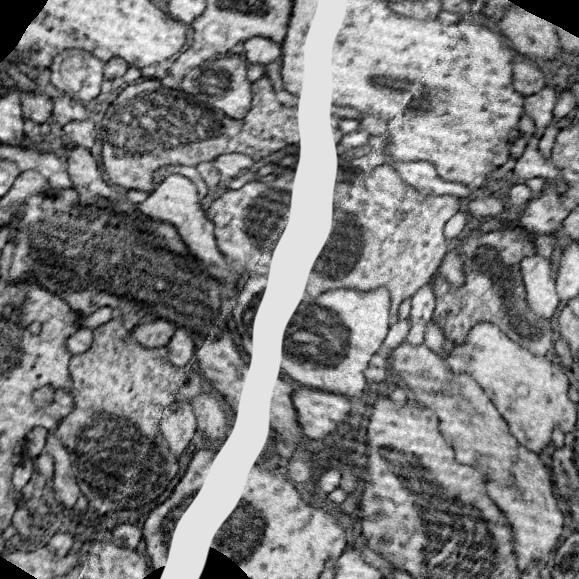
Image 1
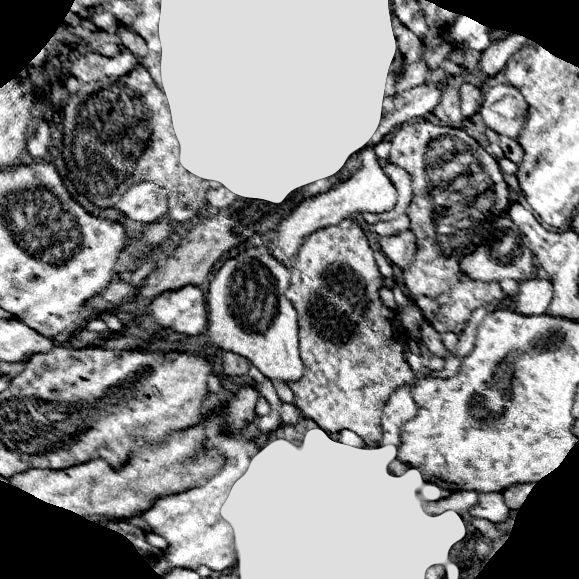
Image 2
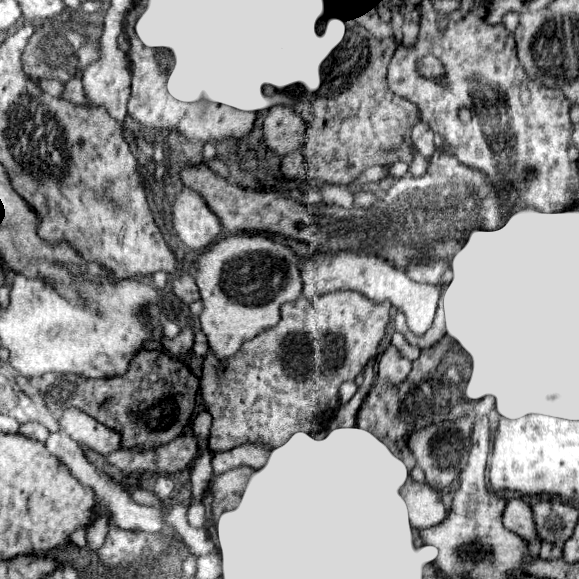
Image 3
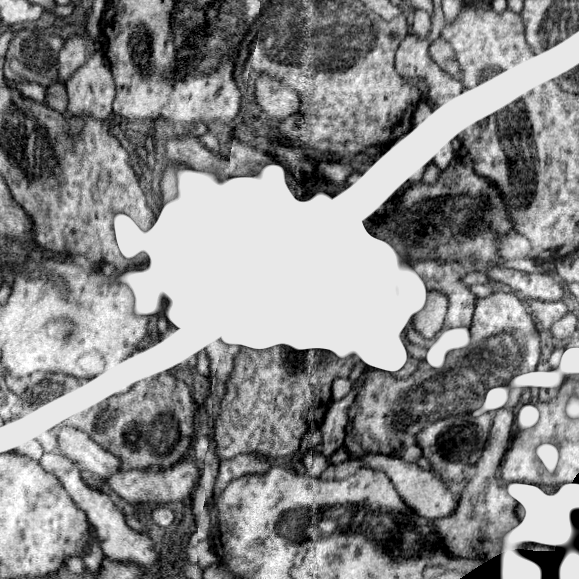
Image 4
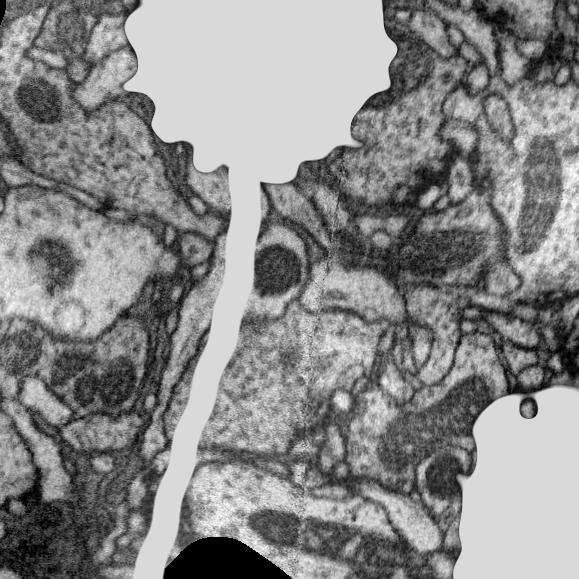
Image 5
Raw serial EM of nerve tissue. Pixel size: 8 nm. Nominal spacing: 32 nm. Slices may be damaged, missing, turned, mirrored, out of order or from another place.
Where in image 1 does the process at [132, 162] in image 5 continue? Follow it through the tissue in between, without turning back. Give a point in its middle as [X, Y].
[429, 515]

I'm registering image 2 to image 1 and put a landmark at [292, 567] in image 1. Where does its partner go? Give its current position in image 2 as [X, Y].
[14, 286]

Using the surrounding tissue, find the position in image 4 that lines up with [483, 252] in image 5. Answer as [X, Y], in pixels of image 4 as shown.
[481, 219]

